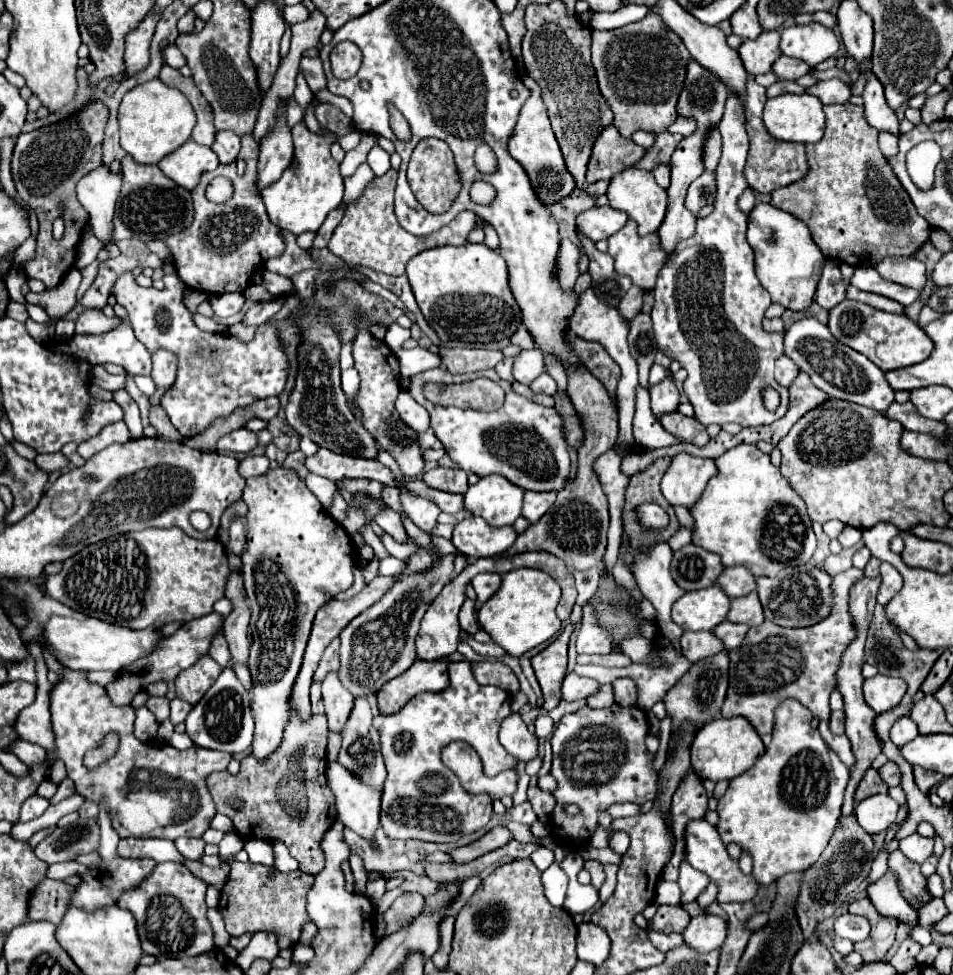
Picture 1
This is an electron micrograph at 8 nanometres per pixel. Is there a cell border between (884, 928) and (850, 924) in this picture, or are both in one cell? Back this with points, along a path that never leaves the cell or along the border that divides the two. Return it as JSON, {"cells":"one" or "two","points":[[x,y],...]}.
{"cells":"two","points":[[849,912],[865,917],[871,925],[868,938],[855,944]]}

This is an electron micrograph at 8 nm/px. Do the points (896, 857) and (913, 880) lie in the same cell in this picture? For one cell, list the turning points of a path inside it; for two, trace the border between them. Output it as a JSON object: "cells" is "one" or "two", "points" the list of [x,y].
{"cells":"one","points":[[903,871]]}

